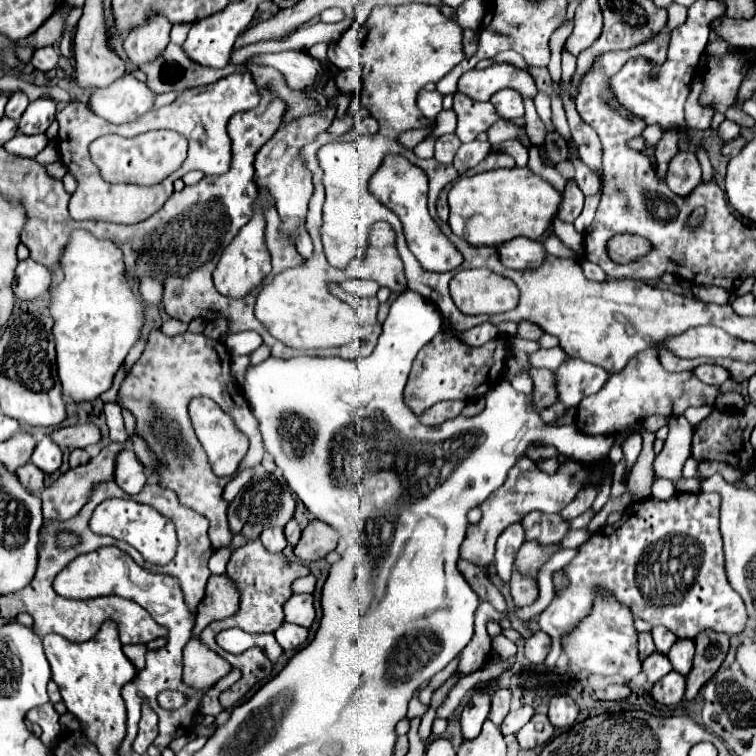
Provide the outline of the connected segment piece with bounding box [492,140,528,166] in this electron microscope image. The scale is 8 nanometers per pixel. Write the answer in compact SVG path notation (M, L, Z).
M504 140L496 146L492 146L492 152L512 156L516 160L516 166L526 166L528 164L528 148L522 146L518 140Z

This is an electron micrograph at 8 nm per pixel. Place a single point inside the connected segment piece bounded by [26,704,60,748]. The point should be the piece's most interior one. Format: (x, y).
(46, 716)

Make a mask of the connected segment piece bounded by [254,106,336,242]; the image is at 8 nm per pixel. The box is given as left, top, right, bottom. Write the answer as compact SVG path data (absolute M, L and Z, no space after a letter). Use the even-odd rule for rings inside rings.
M328 106L322 112L310 114L310 116L302 116L302 118L294 118L290 122L286 122L284 126L278 128L278 132L274 134L274 138L270 138L262 150L256 154L256 184L258 186L266 186L272 196L276 198L276 210L280 212L284 224L282 230L296 242L296 228L298 224L306 218L306 210L308 210L308 202L312 196L312 174L308 174L308 168L304 166L304 158L300 154L300 150L304 148L304 144L316 140L318 134L322 134L324 130L328 130L328 126L332 124L336 114L334 106Z

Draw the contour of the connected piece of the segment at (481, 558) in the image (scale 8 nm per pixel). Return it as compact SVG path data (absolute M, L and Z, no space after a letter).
M524 456L520 458L520 462L516 462L516 466L512 466L512 470L508 472L508 480L492 492L492 496L486 498L484 504L480 504L482 510L482 518L478 524L468 524L466 530L466 538L462 542L460 548L460 558L484 568L490 562L494 562L494 544L496 538L510 526L520 522L528 512L540 510L546 514L558 514L564 506L568 506L576 494L592 484L592 486L600 486L600 482L606 478L606 474L610 474L614 468L614 464L610 460L606 462L598 462L596 466L580 466L580 462L572 462L566 460L564 464L560 464L560 468L556 470L556 474L546 474L542 470L536 468L536 464Z

